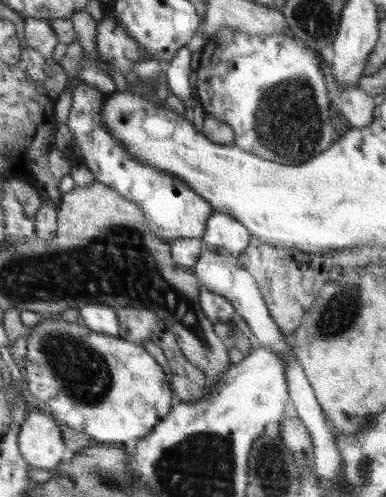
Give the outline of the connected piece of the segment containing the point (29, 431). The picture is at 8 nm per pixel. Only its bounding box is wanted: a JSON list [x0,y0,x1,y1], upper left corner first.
[19,409,69,470]

